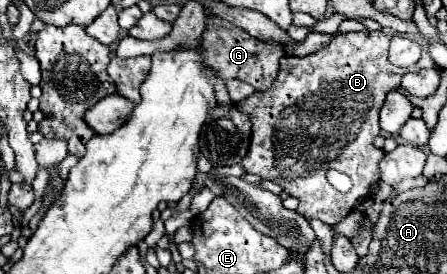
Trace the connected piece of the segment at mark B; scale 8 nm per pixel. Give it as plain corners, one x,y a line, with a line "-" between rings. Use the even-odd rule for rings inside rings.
392,29
372,31
372,33
344,33
338,35
324,49
306,57
282,57
280,71
274,85
264,93
254,93
236,107
246,113
252,121
252,139
246,157
240,161
246,173
254,173
260,179
278,183
290,197
300,201
298,215
306,219
320,219
322,223
336,225
342,221
356,203
364,201
372,193
372,185
380,181
378,163
384,157
382,149
372,145
374,137
380,133
378,113
384,97
400,85
406,69
394,67
388,61
388,45
394,37
-
338,169
350,175
354,187
348,193
336,191
328,179
326,171

